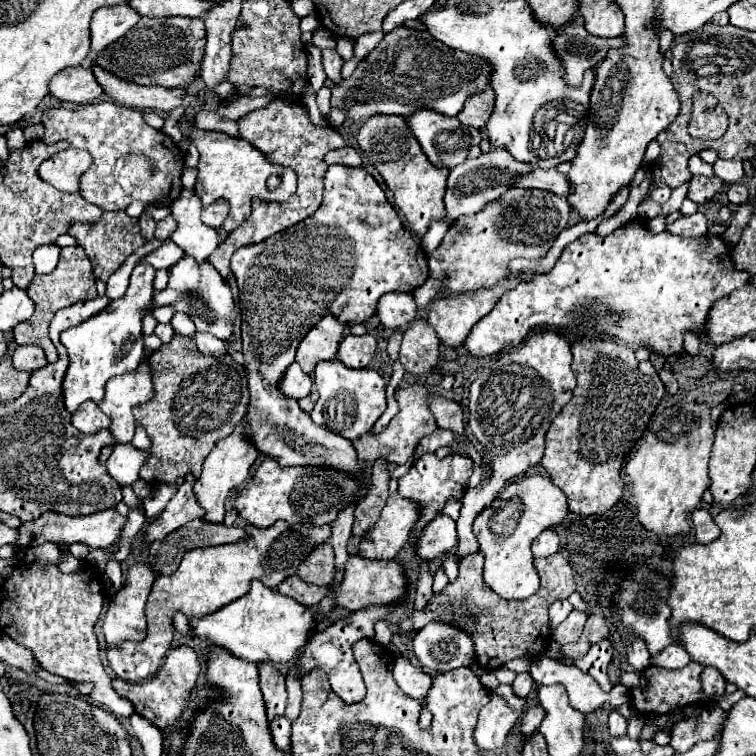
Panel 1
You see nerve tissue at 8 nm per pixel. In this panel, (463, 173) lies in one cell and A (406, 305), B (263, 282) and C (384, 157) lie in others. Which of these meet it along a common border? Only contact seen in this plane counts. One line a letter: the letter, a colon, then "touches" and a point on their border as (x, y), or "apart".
A: apart
B: touches (422, 248)
C: touches (444, 206)

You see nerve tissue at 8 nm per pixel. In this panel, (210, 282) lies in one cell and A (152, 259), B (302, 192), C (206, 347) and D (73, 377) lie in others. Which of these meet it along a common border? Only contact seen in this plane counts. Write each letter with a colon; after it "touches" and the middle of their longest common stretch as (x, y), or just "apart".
A: touches (176, 262)
B: touches (217, 271)
C: touches (213, 335)
D: touches (153, 299)

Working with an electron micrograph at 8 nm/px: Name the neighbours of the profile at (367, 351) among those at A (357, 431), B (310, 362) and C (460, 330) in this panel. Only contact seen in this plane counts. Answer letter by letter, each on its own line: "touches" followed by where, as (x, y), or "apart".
A: touches (348, 366)
B: touches (339, 344)
C: apart

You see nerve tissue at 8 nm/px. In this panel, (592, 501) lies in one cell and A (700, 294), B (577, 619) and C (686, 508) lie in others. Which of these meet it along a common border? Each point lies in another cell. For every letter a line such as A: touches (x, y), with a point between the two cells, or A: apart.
A: touches (614, 341)
B: apart
C: touches (642, 436)

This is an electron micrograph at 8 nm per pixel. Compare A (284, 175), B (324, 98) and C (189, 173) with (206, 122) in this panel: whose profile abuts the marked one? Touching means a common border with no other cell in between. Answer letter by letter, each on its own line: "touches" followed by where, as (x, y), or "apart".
A: touches (217, 131)
B: apart
C: apart

